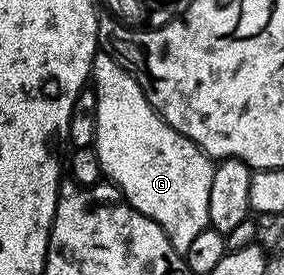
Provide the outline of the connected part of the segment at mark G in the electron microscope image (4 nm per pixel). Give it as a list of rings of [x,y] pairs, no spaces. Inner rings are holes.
[[[96,52],[91,64],[90,80],[97,99],[97,131],[93,148],[103,168],[103,177],[118,187],[125,200],[141,211],[141,215],[153,219],[153,223],[161,226],[169,243],[173,243],[175,250],[185,255],[193,238],[208,228],[209,187],[213,183],[215,170],[212,158],[188,137],[178,133],[164,117],[159,116],[149,99],[145,99],[145,91],[141,91],[137,79],[133,79],[133,75],[122,69],[108,53]]]

